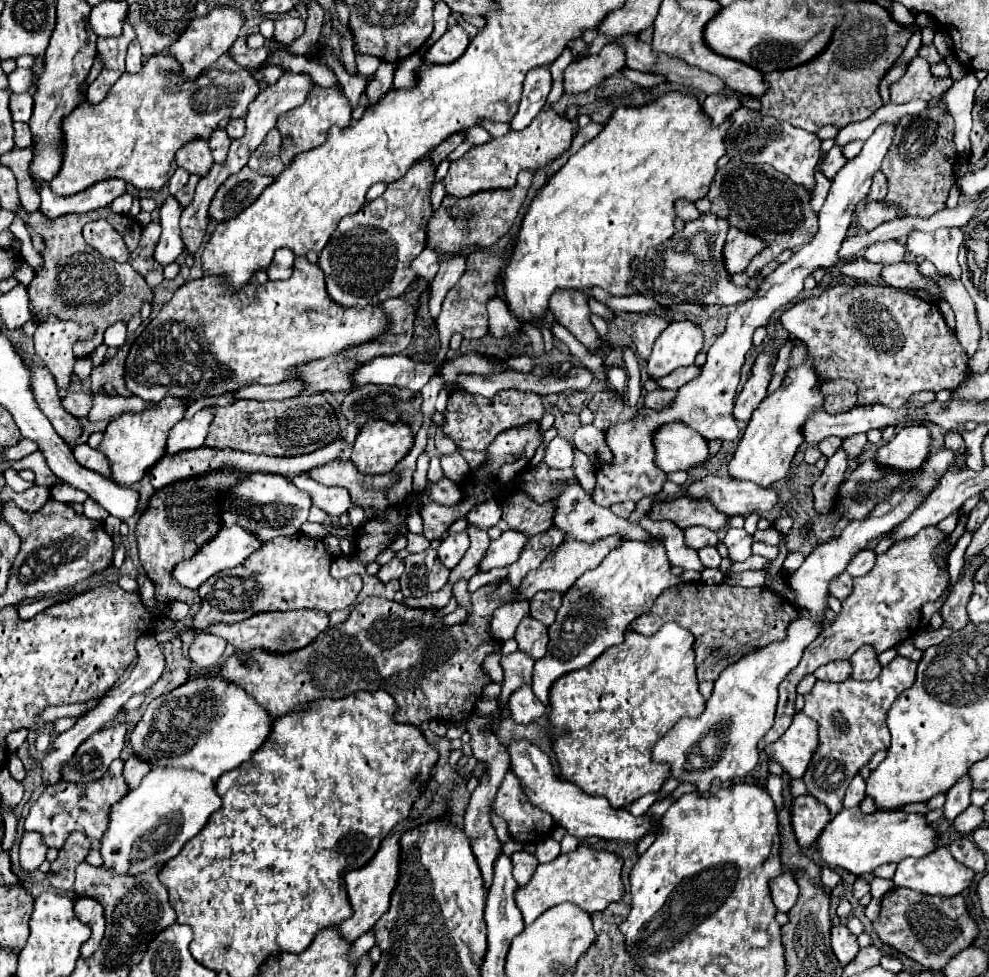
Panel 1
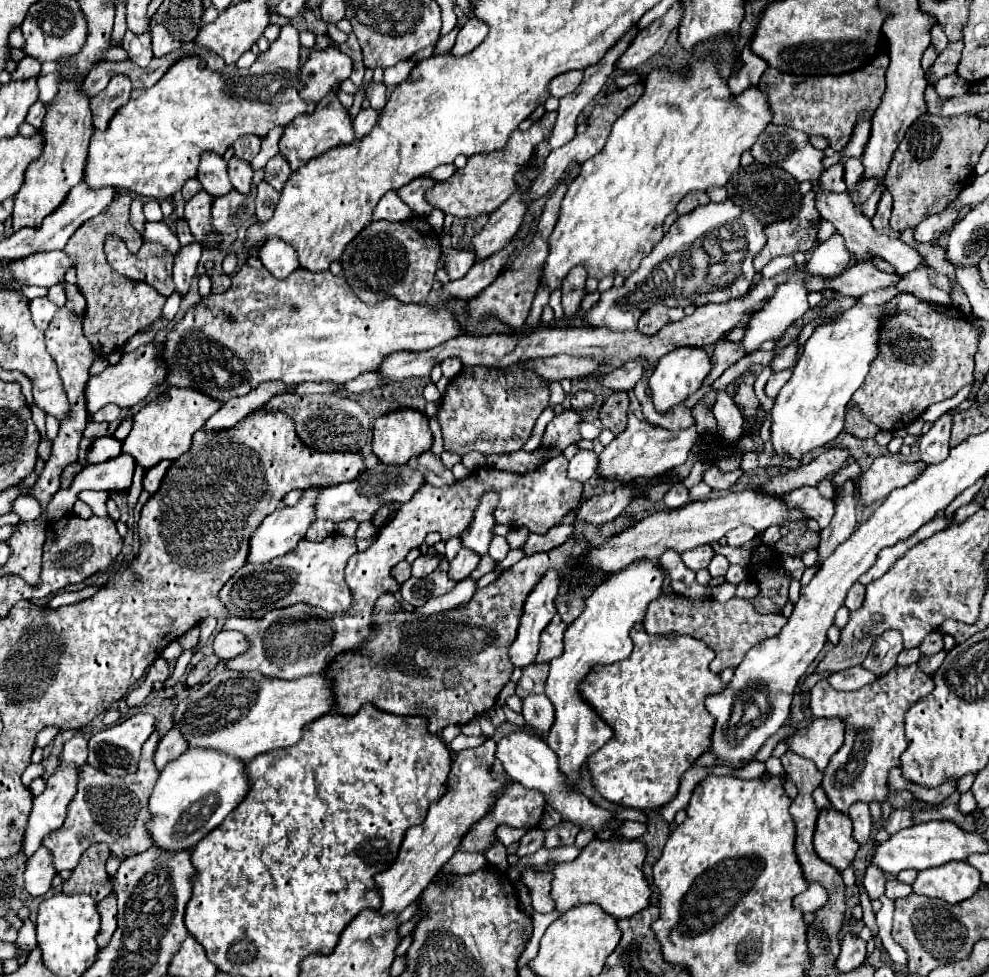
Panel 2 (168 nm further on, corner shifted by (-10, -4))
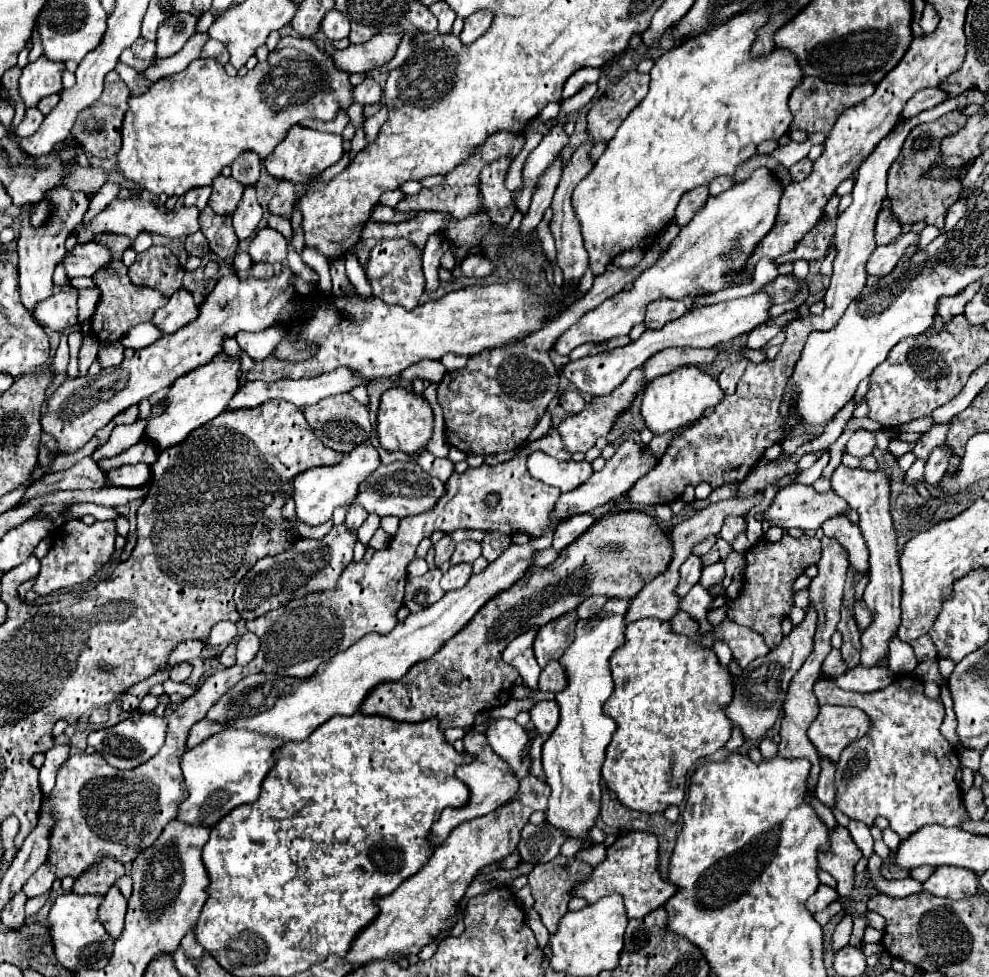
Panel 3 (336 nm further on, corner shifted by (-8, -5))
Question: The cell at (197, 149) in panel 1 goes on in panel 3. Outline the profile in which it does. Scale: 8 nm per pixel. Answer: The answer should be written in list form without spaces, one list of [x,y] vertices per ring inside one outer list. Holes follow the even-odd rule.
[[[217,177],[217,181],[213,181],[213,193],[209,199],[209,207],[217,213],[217,215],[233,215],[239,201],[243,195],[243,185],[237,185],[237,181],[233,181],[233,177]]]

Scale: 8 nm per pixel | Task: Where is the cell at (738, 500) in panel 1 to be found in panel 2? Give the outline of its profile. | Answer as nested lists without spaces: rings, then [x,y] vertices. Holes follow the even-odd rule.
[[[803,486],[785,494],[773,494],[785,502],[787,508],[799,508],[807,518],[815,518],[821,528],[831,522],[833,516],[833,500],[823,498],[815,486]]]

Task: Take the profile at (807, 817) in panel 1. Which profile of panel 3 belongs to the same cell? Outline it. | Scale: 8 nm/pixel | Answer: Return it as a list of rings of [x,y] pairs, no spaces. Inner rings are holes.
[[[837,827],[831,831],[831,849],[819,857],[819,869],[833,875],[837,881],[839,897],[849,897],[855,883],[855,863],[861,859],[861,851],[853,845],[849,831],[845,827]]]

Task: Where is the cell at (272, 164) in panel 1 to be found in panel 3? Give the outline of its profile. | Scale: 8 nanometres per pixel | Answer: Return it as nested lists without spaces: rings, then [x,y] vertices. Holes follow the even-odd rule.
[[[279,181],[279,187],[277,187],[277,193],[275,197],[271,199],[269,203],[269,211],[273,215],[281,215],[281,217],[287,217],[291,219],[291,213],[293,213],[293,207],[299,199],[299,187],[301,185],[293,185],[289,181]]]

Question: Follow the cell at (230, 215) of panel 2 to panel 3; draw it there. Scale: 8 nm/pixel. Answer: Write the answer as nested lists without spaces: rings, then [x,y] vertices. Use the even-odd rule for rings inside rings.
[[[209,205],[199,213],[199,223],[201,223],[201,231],[209,241],[209,249],[221,257],[233,257],[237,253],[237,235],[233,231],[231,225],[231,217],[221,217],[215,215],[213,209],[209,209]]]

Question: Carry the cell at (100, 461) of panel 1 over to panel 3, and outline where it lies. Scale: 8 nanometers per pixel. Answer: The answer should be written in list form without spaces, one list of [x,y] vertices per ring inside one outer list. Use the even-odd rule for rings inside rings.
[[[137,463],[137,465],[125,465],[121,469],[113,469],[113,473],[105,473],[109,481],[113,481],[117,487],[145,487],[151,481],[151,467]]]

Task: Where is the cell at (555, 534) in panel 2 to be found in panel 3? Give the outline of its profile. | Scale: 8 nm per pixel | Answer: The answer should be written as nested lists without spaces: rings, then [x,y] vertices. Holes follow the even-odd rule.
[[[585,515],[585,517],[573,517],[573,521],[565,521],[565,525],[561,525],[561,529],[557,529],[555,537],[553,537],[553,547],[557,551],[569,547],[577,537],[581,537],[597,519],[593,515]]]

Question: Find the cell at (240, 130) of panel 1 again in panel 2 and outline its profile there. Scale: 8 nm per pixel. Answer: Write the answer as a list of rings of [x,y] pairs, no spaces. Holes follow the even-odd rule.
[[[251,134],[251,136],[241,136],[233,148],[235,148],[235,156],[239,156],[241,160],[245,162],[251,162],[251,158],[255,156],[255,152],[259,152],[259,144],[261,144],[261,138]]]

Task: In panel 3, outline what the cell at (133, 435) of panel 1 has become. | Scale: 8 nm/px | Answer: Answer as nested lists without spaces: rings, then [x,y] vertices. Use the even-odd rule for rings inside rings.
[[[225,353],[217,355],[215,359],[211,359],[205,365],[199,365],[185,377],[179,377],[169,387],[169,393],[167,393],[169,405],[167,405],[165,413],[161,413],[159,417],[155,417],[147,423],[145,437],[151,439],[159,449],[167,449],[169,445],[181,443],[193,429],[215,419],[217,415],[221,415],[227,409],[231,397],[239,391],[239,377],[241,377],[239,357],[231,357]]]

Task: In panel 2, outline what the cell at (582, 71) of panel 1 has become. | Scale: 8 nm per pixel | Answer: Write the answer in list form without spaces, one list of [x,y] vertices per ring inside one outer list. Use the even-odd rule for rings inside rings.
[[[677,2],[671,8],[671,12],[667,12],[663,18],[651,22],[647,28],[643,28],[635,36],[635,40],[629,44],[625,54],[615,62],[615,70],[623,70],[623,72],[633,70],[639,64],[643,64],[647,58],[657,54],[663,48],[669,32],[677,28],[679,18],[681,18],[681,8],[679,8],[679,2]]]

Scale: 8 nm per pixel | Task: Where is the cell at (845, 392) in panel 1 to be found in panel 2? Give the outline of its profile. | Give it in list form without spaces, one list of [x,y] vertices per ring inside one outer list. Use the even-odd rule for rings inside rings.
[[[849,404],[845,414],[845,432],[855,438],[873,438],[879,428],[861,412],[857,404]]]

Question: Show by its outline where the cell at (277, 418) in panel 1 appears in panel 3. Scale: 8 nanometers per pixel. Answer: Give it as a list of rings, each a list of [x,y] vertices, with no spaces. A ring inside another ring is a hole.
[[[337,395],[337,397],[327,397],[325,401],[319,401],[317,405],[309,405],[301,409],[307,423],[313,427],[321,443],[333,451],[339,453],[349,453],[357,445],[369,441],[373,425],[369,421],[369,411],[365,405],[361,405],[353,395]]]

